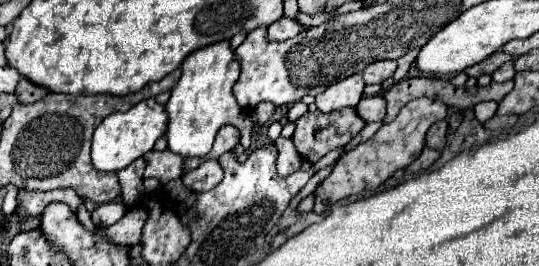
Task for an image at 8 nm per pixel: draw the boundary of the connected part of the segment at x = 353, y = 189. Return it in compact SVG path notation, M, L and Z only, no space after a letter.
M417 98L409 102L393 122L381 124L381 128L373 134L373 138L369 138L367 142L359 142L353 150L345 152L337 160L333 172L313 192L315 196L313 212L323 214L341 198L347 198L351 194L361 194L363 190L377 190L387 178L391 178L397 170L407 168L419 156L419 152L425 146L425 132L445 116L447 116L447 106L439 104L437 100Z

